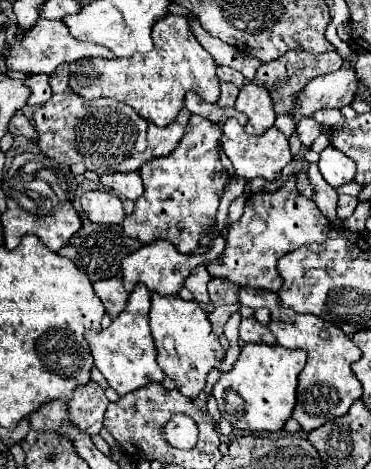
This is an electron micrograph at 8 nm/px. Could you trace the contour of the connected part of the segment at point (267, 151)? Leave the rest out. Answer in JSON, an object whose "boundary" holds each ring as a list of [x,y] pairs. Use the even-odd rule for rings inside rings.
{"boundary":[[[228,118],[222,126],[222,132],[224,132],[222,140],[224,140],[226,156],[230,158],[236,174],[246,180],[252,180],[258,176],[266,178],[266,180],[280,178],[282,168],[292,160],[288,138],[276,126],[270,126],[262,136],[250,136],[244,132],[244,128],[240,126],[240,122],[236,118]]]}

